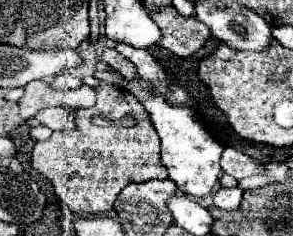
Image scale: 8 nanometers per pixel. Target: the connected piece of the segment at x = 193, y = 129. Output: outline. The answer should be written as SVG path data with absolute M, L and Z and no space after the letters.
M123 76L123 88L129 90L151 114L151 122L161 138L161 160L169 168L169 178L177 184L177 188L195 198L211 194L221 174L219 160L223 154L223 146L217 140L213 140L211 134L207 134L201 122L193 116L191 108L171 104L167 98L163 98L159 90L155 90L155 86L151 86L151 82L141 80L141 76L135 78Z

